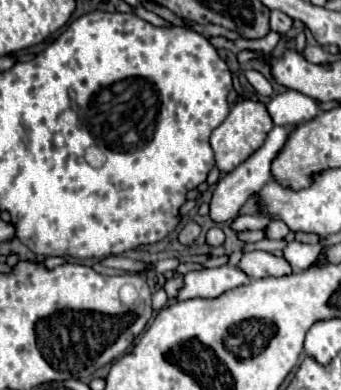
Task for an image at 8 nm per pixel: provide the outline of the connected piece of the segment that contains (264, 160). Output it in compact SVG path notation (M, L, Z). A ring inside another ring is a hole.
M273 125L273 129L269 131L269 135L267 135L263 147L257 149L249 159L245 159L237 169L233 169L231 173L227 173L227 175L217 183L215 193L213 193L213 199L211 199L211 213L209 213L215 223L231 221L231 219L239 213L241 205L243 205L251 195L255 195L255 193L271 179L271 163L277 159L279 151L283 149L283 145L285 145L285 141L287 141L287 137L291 135L293 129L295 129L293 125Z

